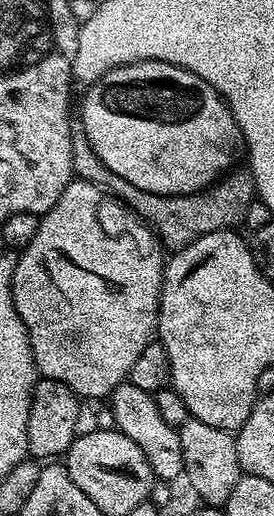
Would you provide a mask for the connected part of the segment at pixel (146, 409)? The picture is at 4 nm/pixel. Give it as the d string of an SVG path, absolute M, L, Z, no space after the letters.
M125 383L119 385L110 395L110 408L114 415L114 423L120 433L134 439L134 443L142 447L142 455L146 455L150 463L153 478L164 483L175 482L175 477L179 478L184 472L180 434L173 426L166 423L166 419L162 419L155 396L142 391L142 387Z

